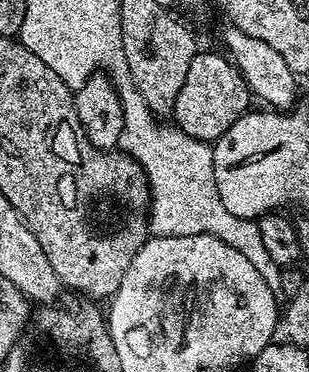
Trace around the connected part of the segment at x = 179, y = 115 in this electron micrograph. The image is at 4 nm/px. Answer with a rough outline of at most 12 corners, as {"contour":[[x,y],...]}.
{"contour":[[192,57],[172,112],[209,145],[252,107],[234,62]]}

